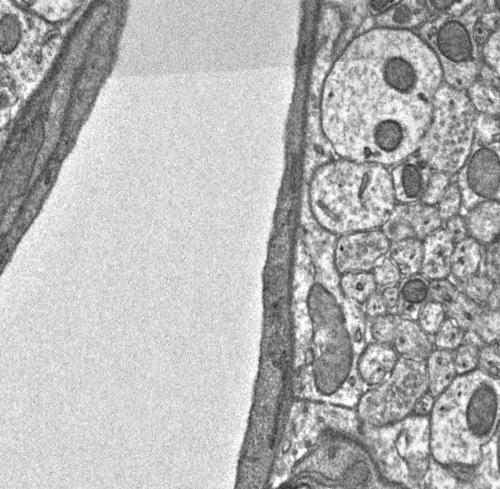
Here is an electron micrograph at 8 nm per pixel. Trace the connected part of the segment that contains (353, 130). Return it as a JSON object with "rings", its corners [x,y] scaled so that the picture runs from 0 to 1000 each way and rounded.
{"rings":[[[748,55],[712,72],[670,123],[644,186],[642,256],[672,319],[782,342],[830,315],[864,247],[866,198],[884,170],[880,123],[832,61]]]}

